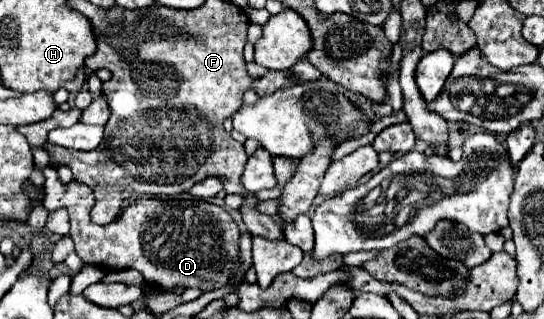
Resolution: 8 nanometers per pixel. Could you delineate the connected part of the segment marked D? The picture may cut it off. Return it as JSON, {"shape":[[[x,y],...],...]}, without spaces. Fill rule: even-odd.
{"shape":[[[51,165],[43,169],[43,175],[43,205],[47,209],[65,207],[69,211],[75,253],[89,265],[99,265],[107,271],[137,269],[149,287],[169,293],[177,287],[197,287],[203,293],[217,291],[233,281],[241,269],[239,227],[221,205],[203,199],[137,199],[125,207],[119,219],[101,227],[89,219],[93,207],[93,191],[89,185],[79,181],[63,183]]]}

